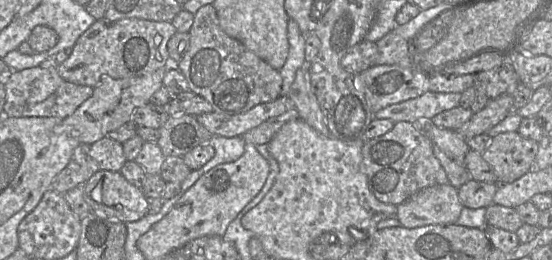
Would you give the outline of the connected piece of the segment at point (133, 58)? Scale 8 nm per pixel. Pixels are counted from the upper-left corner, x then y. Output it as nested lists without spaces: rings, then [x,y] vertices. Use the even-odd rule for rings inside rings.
[[[126,18],[118,21],[96,20],[76,41],[71,49],[70,56],[60,65],[57,72],[66,81],[95,87],[104,77],[124,79],[138,77],[167,68],[167,63],[174,62],[167,51],[168,40],[177,32],[171,22],[150,21],[139,18]]]

